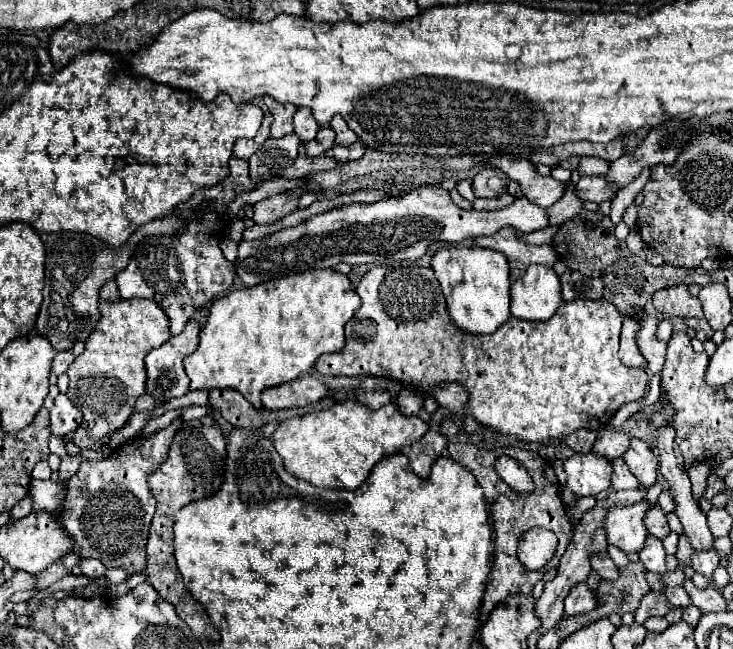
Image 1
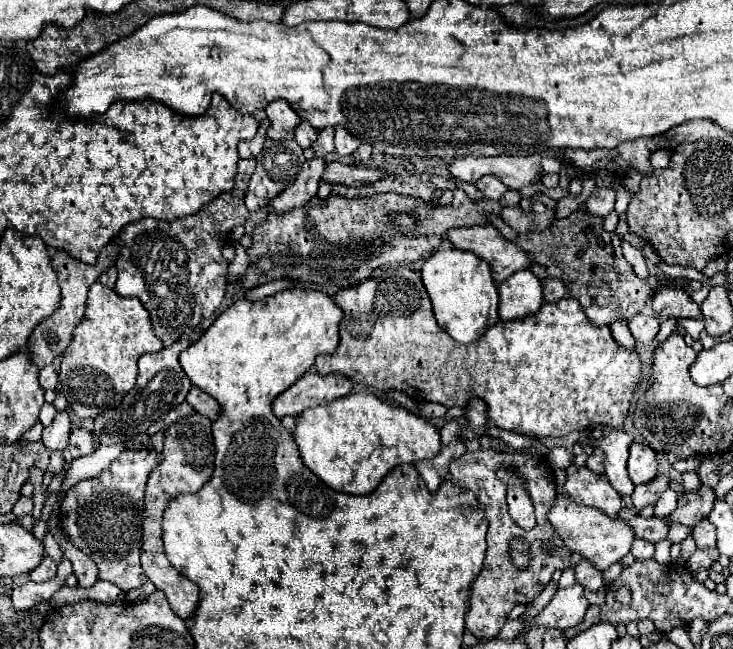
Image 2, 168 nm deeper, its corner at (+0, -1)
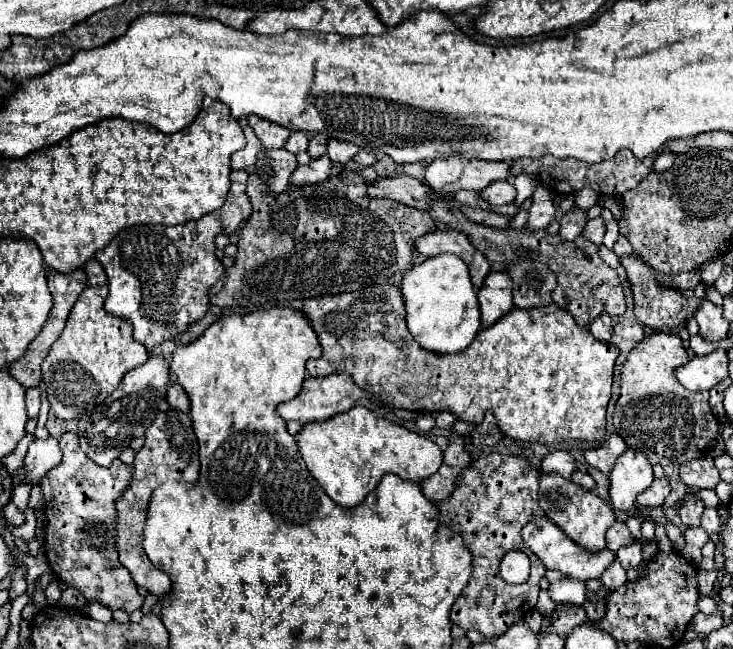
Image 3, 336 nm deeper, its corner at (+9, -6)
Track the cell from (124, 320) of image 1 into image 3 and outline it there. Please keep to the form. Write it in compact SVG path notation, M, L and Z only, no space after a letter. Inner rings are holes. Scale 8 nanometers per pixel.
M89 286L83 294L79 294L59 340L51 346L43 362L43 378L51 410L61 420L73 420L79 414L103 404L105 398L121 384L127 370L145 364L149 358L143 344L133 340L131 324L103 308L105 298L107 286Z

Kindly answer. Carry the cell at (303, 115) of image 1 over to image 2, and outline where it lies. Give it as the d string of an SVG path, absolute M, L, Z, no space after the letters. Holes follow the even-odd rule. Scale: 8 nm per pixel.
M302 121L302 123L296 127L296 131L294 131L294 139L296 139L296 143L298 143L302 149L310 147L310 145L316 141L316 137L318 137L318 131L316 131L308 121Z

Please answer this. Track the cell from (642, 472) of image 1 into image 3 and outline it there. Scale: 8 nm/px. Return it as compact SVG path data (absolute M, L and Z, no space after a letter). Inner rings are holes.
M625 450L613 470L611 470L611 488L609 496L615 510L629 512L635 504L637 494L649 488L653 482L653 468L647 464L647 458L637 450Z

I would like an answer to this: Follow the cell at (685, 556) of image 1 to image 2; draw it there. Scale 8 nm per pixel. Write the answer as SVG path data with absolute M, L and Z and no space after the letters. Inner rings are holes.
M702 487L698 491L692 493L684 493L682 497L678 497L678 507L666 517L666 523L671 526L672 523L680 523L687 527L694 527L694 523L702 517L708 515L708 511L712 509L716 501L714 489L710 487Z

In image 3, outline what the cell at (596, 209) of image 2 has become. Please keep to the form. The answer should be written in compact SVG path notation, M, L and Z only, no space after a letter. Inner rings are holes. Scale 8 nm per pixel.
M573 206L573 210L561 218L559 234L563 236L563 240L575 240L583 232L585 222L587 222L587 210Z

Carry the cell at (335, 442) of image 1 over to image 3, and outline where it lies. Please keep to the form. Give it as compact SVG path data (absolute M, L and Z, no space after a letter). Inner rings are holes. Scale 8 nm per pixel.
M353 406L351 410L327 420L307 422L297 432L295 440L311 476L333 502L347 508L363 502L389 472L401 476L403 480L421 482L423 478L435 474L443 462L441 448L429 436L415 434L385 418L377 418L365 406Z

